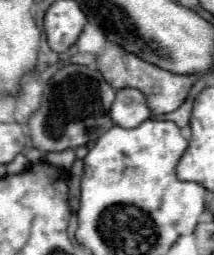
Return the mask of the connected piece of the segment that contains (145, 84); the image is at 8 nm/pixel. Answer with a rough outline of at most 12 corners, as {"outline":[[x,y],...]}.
{"outline":[[107,44],[95,68],[115,90],[139,88],[153,114],[177,110],[195,76]]}

